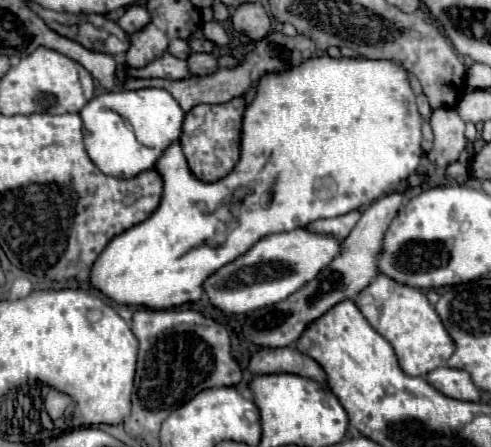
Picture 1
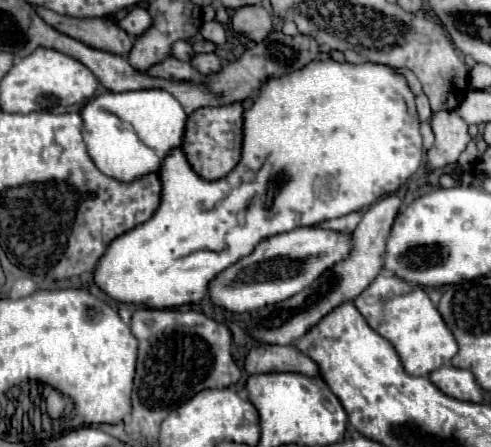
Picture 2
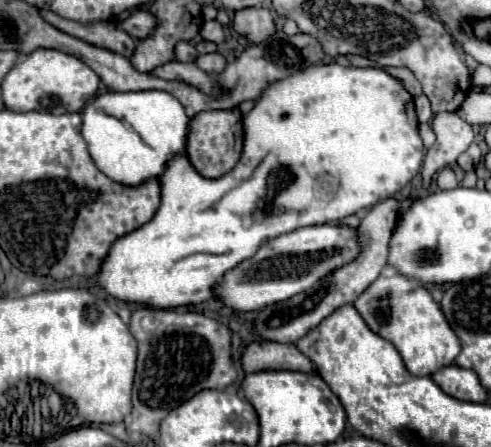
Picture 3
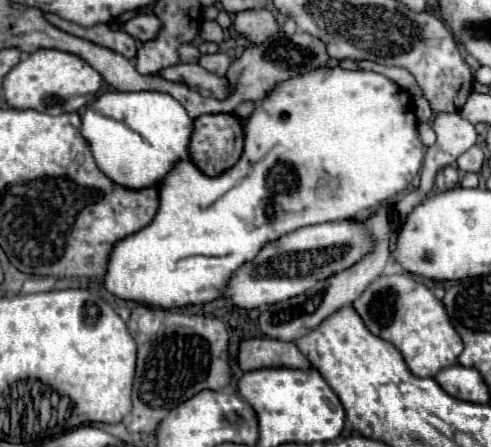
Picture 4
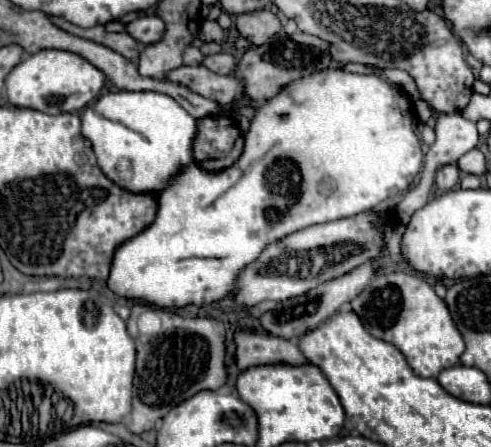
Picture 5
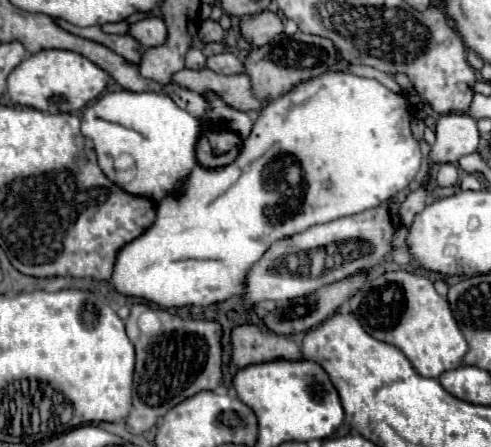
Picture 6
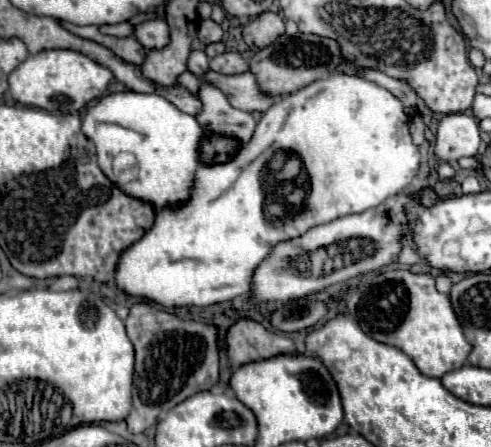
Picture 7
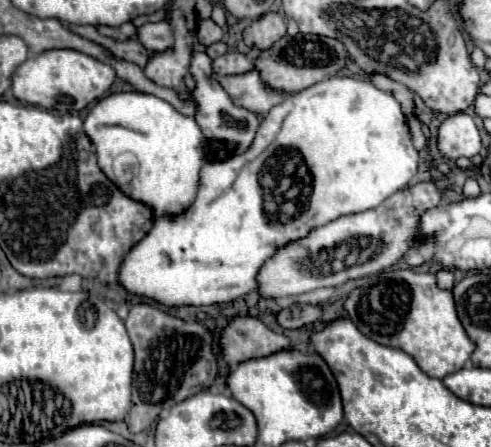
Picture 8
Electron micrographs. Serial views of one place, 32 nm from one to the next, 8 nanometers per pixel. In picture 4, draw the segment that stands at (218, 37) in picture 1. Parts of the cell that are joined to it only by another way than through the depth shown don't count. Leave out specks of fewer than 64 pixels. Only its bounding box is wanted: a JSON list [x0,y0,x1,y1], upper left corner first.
[200,22,224,44]

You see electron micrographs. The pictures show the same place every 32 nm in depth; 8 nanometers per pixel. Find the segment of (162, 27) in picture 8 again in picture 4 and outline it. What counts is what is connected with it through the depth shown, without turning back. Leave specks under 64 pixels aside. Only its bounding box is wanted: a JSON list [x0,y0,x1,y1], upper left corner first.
[122,14,160,42]

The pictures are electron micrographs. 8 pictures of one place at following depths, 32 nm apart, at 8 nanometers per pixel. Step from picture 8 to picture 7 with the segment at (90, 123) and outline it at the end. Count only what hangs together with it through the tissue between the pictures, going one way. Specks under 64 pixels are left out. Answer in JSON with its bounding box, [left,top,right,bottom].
[82,90,204,210]

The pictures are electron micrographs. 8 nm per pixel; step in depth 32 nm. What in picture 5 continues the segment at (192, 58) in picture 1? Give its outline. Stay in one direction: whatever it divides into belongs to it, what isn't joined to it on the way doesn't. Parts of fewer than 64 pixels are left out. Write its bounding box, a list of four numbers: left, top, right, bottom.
[202,52,236,74]

